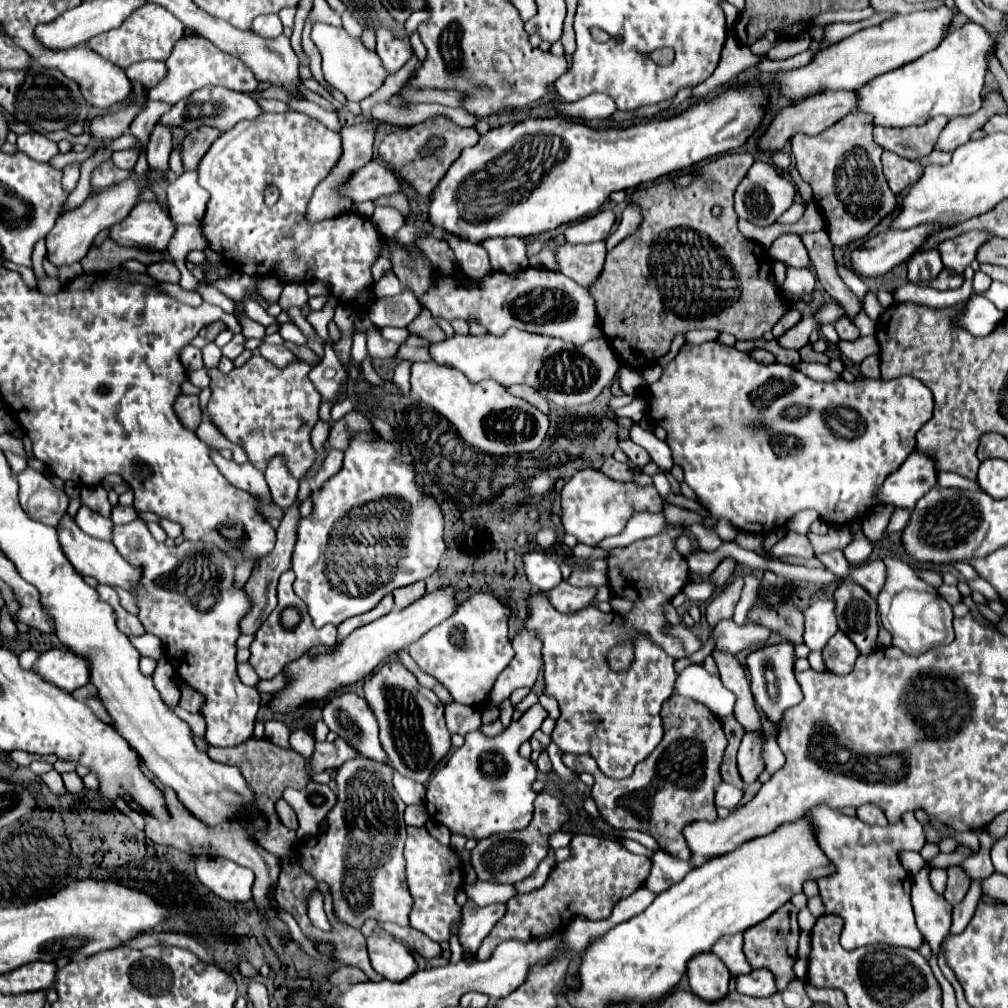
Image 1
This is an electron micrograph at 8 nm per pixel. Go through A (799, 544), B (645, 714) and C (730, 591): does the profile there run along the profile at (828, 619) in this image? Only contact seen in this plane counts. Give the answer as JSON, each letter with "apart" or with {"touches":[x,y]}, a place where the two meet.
{"A":"apart","B":"apart","C":"apart"}

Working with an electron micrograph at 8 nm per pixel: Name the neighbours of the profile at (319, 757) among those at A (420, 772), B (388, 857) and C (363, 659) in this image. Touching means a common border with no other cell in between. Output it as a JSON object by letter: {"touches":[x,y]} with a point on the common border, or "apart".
{"A":"apart","B":{"touches":[346,761]},"C":"apart"}

